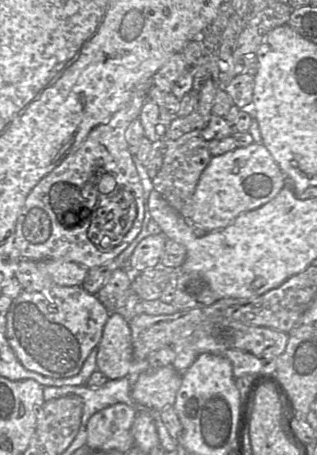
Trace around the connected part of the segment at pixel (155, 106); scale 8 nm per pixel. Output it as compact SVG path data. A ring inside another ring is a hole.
M153 85L145 96L139 115L145 137L152 143L159 142L175 118L165 108L164 93Z

